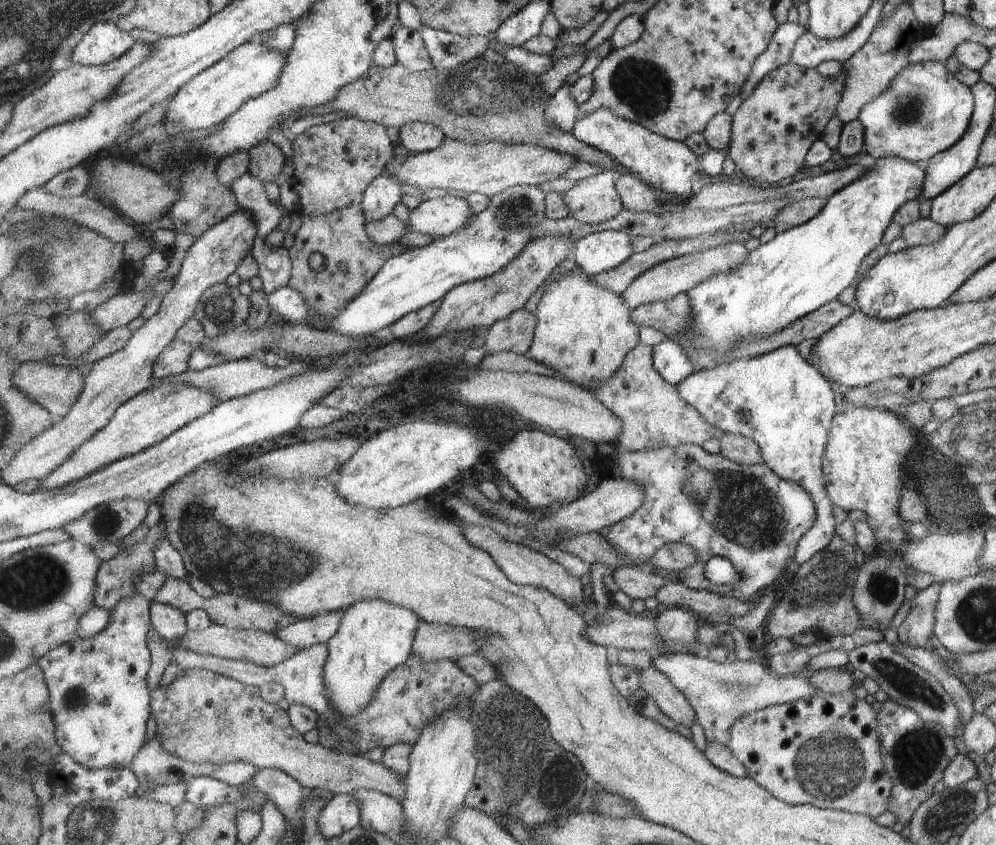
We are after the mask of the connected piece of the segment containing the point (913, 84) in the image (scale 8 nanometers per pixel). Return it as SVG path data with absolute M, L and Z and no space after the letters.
M945 63L909 64L890 84L861 108L858 119L863 127L865 159L875 161L894 157L909 163L930 160L954 146L968 130L975 105L972 91L948 73Z

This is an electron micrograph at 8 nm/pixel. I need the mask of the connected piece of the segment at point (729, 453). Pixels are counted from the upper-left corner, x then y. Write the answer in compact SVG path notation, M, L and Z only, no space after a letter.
M725 433L720 439L720 454L739 465L764 463L760 448L753 439L733 433Z

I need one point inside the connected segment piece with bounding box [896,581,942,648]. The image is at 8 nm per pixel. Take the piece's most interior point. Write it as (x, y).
(917, 627)

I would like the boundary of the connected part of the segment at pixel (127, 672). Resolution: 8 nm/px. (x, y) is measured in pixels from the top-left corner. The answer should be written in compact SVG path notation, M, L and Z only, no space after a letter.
M142 593L124 598L112 610L113 617L106 630L92 638L78 638L70 644L59 646L39 660L51 689L58 742L64 752L89 769L130 769L147 745L148 720L153 717L153 696L148 684L153 663L153 654L148 644L148 632L155 628L153 603Z

